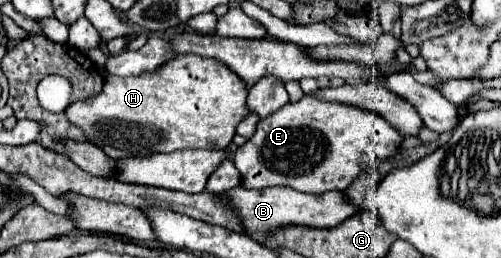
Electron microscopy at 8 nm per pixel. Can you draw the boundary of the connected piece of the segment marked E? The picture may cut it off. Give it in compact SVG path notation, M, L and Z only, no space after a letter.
M306 95L262 119L256 133L238 147L234 165L246 189L284 185L304 193L342 191L360 171L398 153L400 141L400 133L376 113Z

